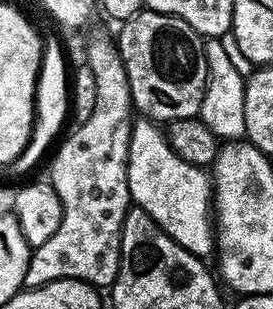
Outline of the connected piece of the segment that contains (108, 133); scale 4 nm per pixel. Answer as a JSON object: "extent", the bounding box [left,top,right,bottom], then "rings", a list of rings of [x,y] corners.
{"extent":[25,38,135,288],"rings":[[[93,38],[86,48],[87,65],[95,72],[95,108],[85,122],[80,123],[74,134],[64,135],[65,143],[56,147],[57,155],[49,166],[48,181],[55,188],[63,208],[63,220],[59,224],[59,232],[47,240],[47,244],[36,247],[29,261],[25,286],[45,286],[48,282],[74,278],[89,282],[98,288],[112,287],[121,267],[121,229],[127,212],[131,209],[129,196],[129,141],[135,121],[133,97],[127,84],[127,72],[123,68],[123,60],[117,51],[114,39]]]}

